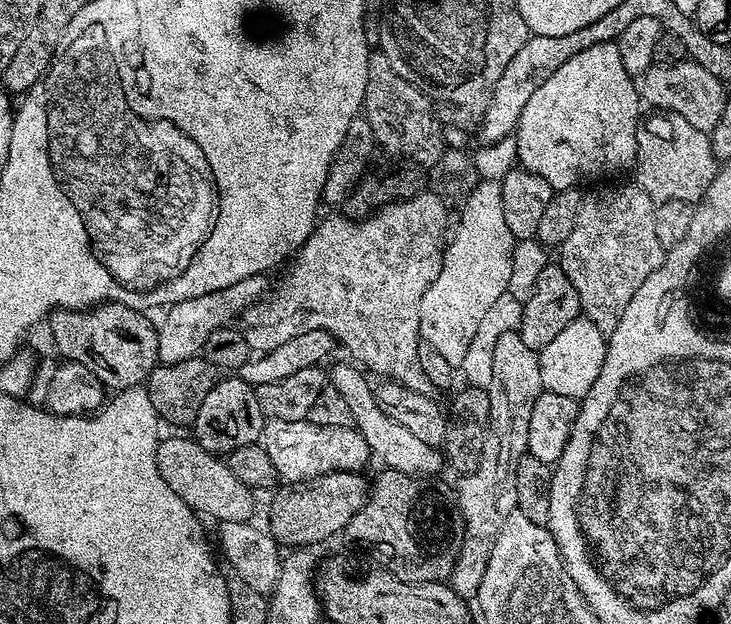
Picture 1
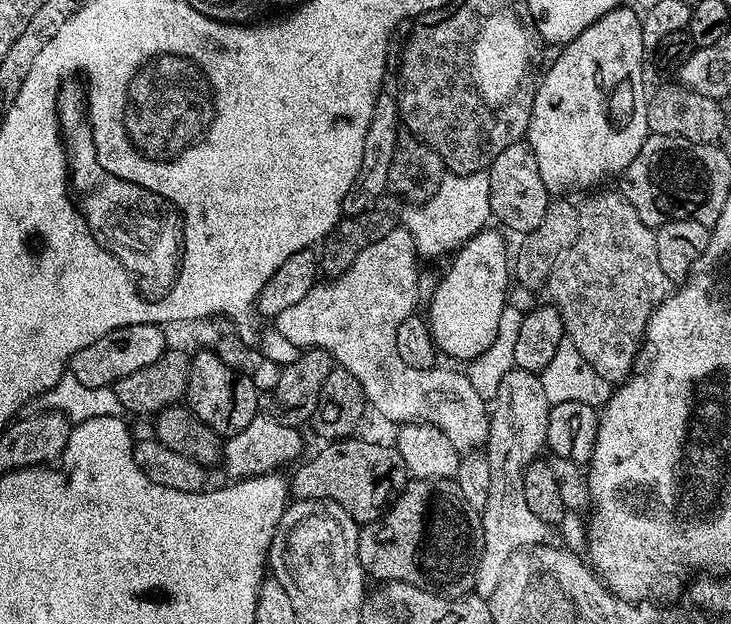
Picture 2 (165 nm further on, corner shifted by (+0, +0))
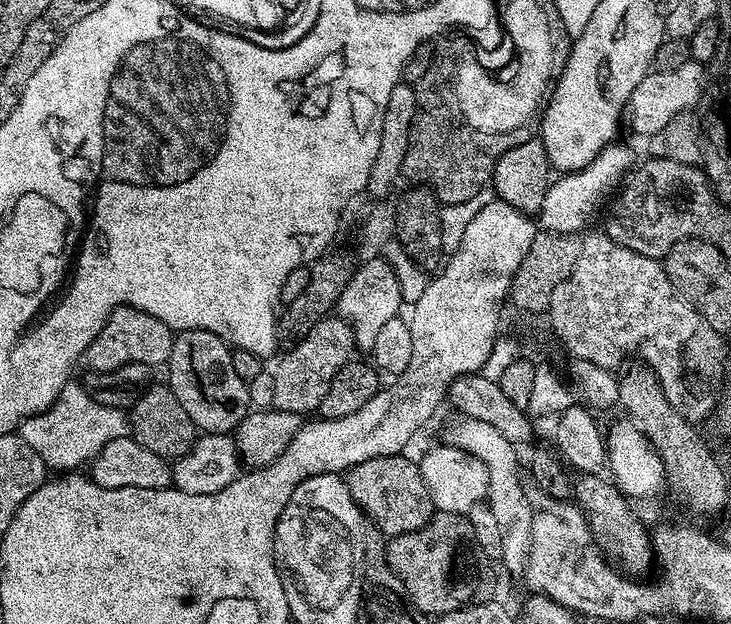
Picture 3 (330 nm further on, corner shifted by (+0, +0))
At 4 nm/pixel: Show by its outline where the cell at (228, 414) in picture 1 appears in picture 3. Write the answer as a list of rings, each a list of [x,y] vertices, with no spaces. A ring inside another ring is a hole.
[[[210,330],[176,332],[166,371],[168,388],[201,433],[209,436],[235,433],[237,426],[248,417],[251,405],[248,381],[238,378],[232,348],[221,336],[210,334]]]

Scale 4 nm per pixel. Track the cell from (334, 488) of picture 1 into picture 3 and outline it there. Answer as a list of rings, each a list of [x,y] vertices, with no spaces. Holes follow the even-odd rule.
[[[401,454],[370,458],[357,464],[346,476],[348,489],[360,511],[388,538],[410,534],[429,524],[434,515],[432,495],[422,478],[420,465],[406,457]]]

